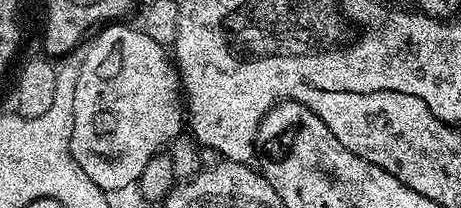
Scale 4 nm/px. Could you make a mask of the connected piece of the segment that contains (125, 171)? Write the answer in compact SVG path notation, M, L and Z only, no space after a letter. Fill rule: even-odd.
M124 23L109 24L96 34L96 42L89 47L84 62L78 65L78 79L74 87L72 154L78 167L82 167L82 171L86 171L100 189L113 191L124 189L127 185L135 186L146 163L150 163L156 153L167 150L181 136L186 125L186 109L182 104L180 74L165 46L154 43L154 39L138 27L127 29Z

